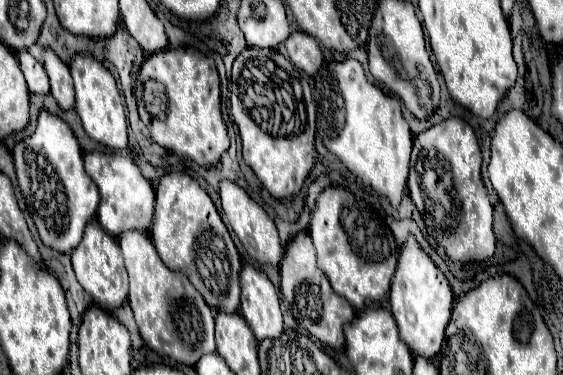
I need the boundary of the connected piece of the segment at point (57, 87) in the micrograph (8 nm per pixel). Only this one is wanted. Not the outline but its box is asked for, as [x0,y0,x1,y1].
[44,48,74,110]

